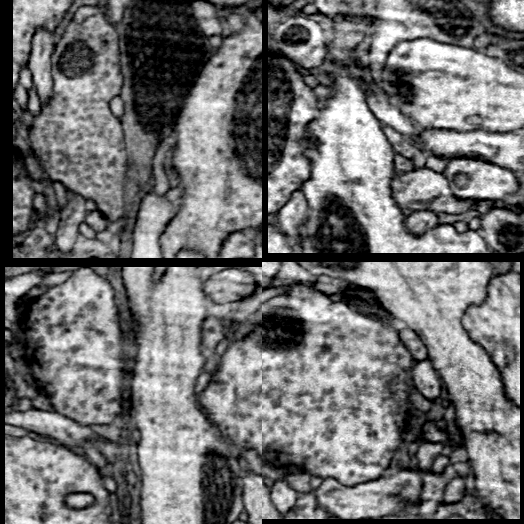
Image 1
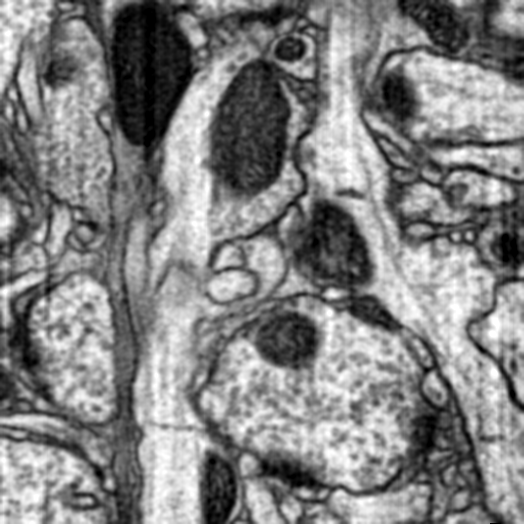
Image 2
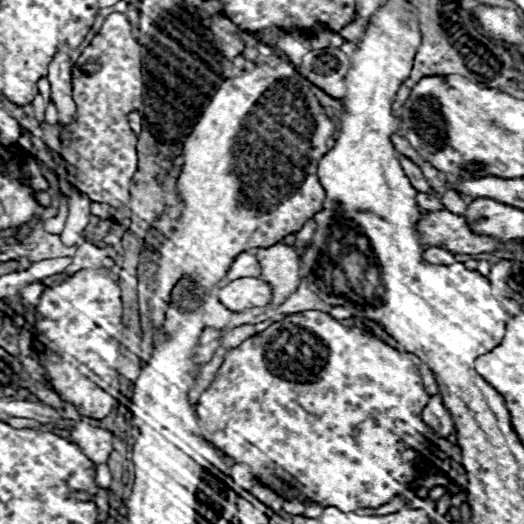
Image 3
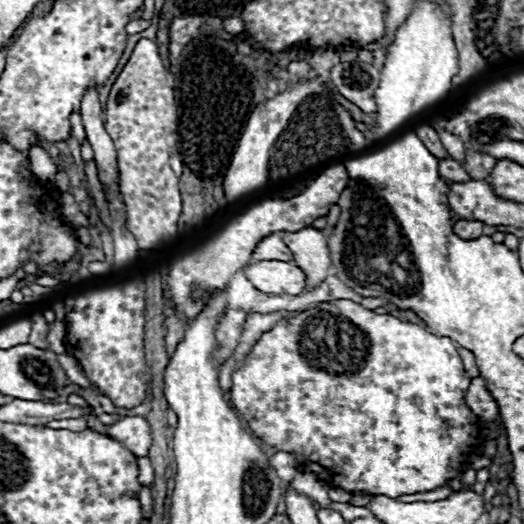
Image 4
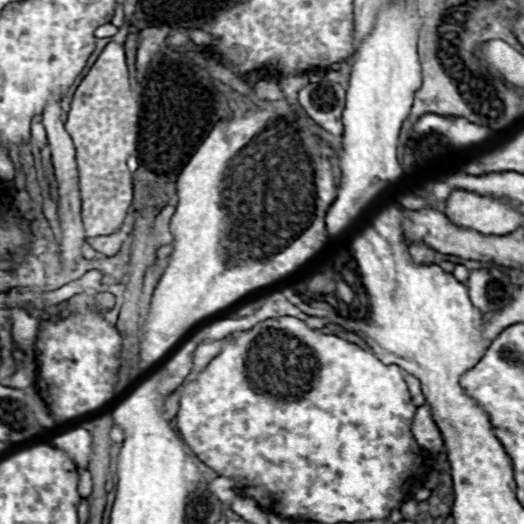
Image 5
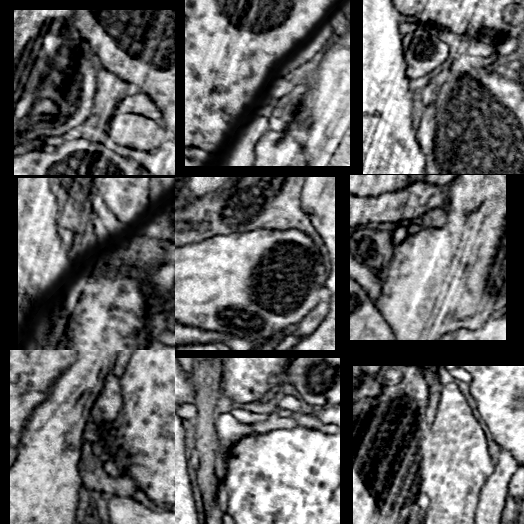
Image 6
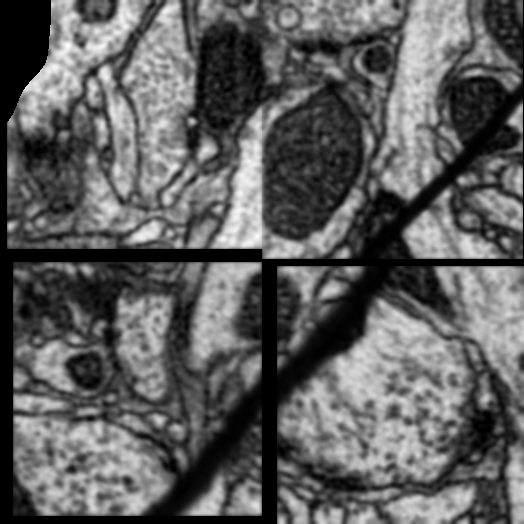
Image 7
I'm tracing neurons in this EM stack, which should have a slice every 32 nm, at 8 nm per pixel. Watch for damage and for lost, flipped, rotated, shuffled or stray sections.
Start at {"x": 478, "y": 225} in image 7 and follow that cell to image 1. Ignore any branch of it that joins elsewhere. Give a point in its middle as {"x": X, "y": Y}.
{"x": 417, "y": 222}

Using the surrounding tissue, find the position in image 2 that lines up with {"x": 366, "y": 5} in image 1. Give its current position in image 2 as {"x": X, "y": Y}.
{"x": 360, "y": 18}

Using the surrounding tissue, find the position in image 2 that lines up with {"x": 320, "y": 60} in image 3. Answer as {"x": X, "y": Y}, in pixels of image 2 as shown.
{"x": 286, "y": 45}

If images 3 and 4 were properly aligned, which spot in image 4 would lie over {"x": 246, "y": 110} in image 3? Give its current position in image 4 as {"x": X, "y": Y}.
{"x": 280, "y": 131}

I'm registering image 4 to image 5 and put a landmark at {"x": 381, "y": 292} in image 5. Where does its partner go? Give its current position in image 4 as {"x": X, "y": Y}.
{"x": 432, "y": 268}

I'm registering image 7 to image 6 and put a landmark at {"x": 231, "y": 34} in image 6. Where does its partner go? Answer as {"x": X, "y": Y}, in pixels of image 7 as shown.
{"x": 342, "y": 360}

